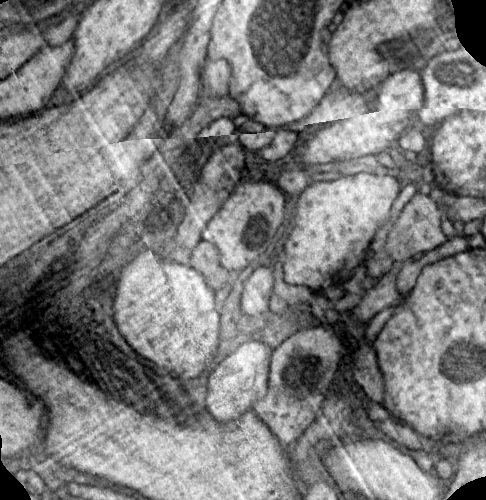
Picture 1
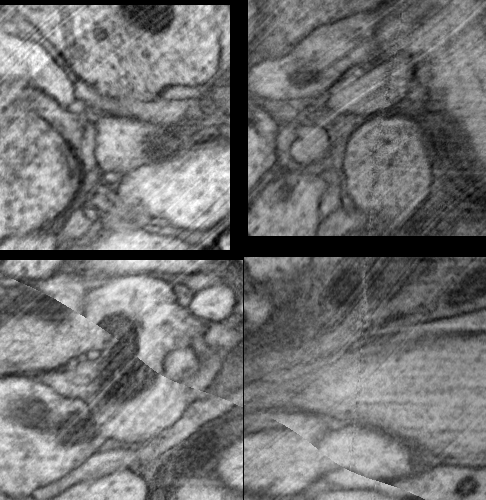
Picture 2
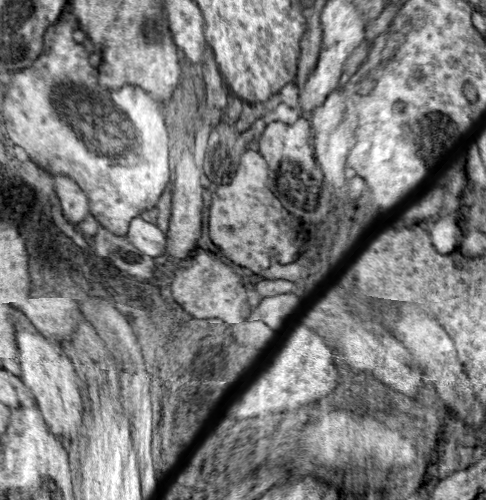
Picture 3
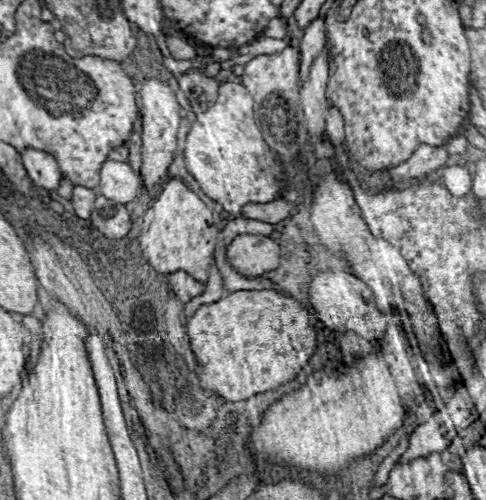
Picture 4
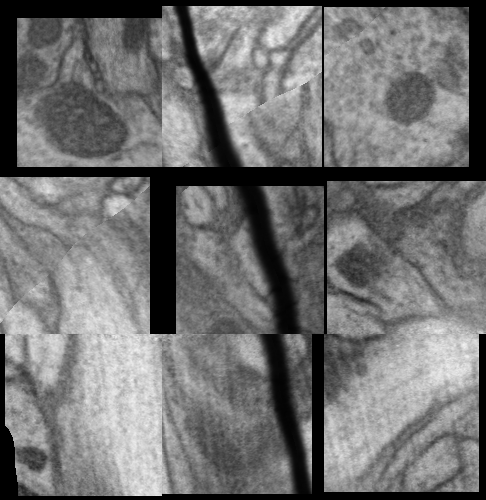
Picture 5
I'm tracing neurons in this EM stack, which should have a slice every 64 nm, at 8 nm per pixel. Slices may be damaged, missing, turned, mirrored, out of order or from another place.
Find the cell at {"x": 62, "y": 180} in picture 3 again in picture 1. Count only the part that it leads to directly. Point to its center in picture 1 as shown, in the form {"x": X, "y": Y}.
{"x": 216, "y": 74}

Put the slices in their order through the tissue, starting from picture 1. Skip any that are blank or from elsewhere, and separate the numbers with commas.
1, 5, 2, 4, 3

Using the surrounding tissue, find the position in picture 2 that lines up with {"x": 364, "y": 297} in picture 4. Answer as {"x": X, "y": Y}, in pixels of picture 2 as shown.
{"x": 370, "y": 67}

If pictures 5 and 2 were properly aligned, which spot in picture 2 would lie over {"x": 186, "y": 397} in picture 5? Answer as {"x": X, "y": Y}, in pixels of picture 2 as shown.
{"x": 426, "y": 302}

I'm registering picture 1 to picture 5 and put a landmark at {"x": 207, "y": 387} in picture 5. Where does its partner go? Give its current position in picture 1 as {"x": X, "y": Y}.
{"x": 91, "y": 260}

